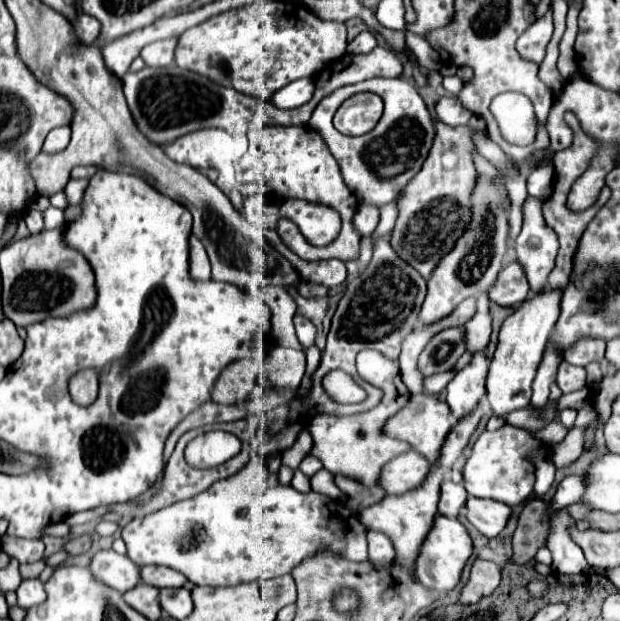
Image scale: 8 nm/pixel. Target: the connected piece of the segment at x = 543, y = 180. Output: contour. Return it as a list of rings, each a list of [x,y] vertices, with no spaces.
[[[542,165],[536,167],[530,175],[528,175],[528,195],[536,197],[540,201],[550,199],[550,191],[552,191],[552,179],[554,179],[554,167]]]

